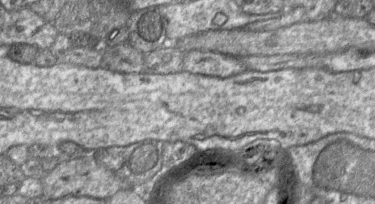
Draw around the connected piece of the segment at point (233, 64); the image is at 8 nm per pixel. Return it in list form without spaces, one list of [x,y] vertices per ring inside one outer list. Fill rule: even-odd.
[[[192,50],[183,59],[183,71],[193,74],[226,78],[247,70],[240,58],[213,51]]]

